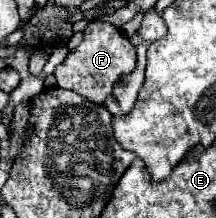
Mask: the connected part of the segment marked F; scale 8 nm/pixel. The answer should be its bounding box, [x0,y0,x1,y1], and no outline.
[54,21,136,105]

